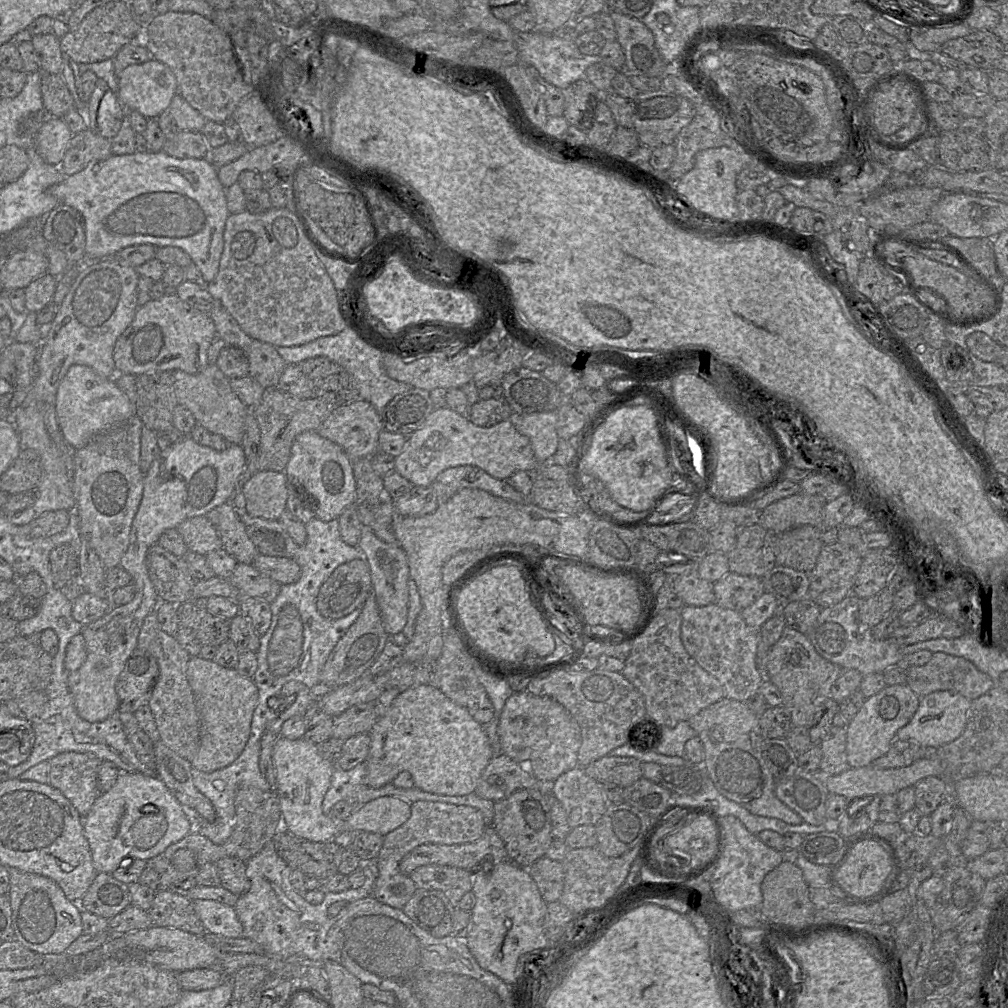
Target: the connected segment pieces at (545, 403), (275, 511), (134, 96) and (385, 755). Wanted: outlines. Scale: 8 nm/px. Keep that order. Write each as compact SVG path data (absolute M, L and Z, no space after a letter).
M520 367L506 374L501 382L503 396L515 415L557 411L565 401L553 383L542 372Z
M260 471L242 483L245 497L244 511L267 520L278 520L286 510L289 480L284 472Z
M150 58L122 70L118 75L116 93L126 110L135 110L148 119L156 119L169 107L173 96L178 93L178 85L175 74L168 65Z
M428 684L410 687L401 692L391 703L384 716L377 719L369 732L371 743L367 764L367 784L380 788L392 783L402 771L408 771L414 787L432 794L465 796L474 793L478 781L494 758L484 727L473 719L468 710L462 707L438 688Z

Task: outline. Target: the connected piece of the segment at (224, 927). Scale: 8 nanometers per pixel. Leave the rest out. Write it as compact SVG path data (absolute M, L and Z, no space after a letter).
M194 900L193 905L207 933L227 938L243 937L243 926L234 907L214 900Z

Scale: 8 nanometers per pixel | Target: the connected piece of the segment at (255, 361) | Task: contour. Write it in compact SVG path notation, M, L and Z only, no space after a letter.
M254 340L245 350L249 364L249 376L264 388L275 388L287 366L271 344Z

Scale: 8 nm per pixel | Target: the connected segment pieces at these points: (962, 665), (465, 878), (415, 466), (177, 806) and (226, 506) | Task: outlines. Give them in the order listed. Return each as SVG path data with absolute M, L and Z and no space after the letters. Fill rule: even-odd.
M943 652L933 653L925 665L905 667L905 672L906 684L918 697L924 697L936 691L951 691L957 692L969 700L975 700L994 687L994 681L977 669L972 662Z
M429 864L418 867L409 876L417 889L441 891L455 908L457 908L463 895L471 891L474 886L474 871L451 866Z
M445 406L432 411L423 425L407 437L402 452L395 457L394 470L415 486L430 486L440 472L461 465L479 467L497 479L507 479L517 471L541 466L535 458L530 439L521 434L511 420L504 420L490 427L481 427L472 423L468 417Z
M121 772L115 784L98 796L83 818L95 870L112 873L125 860L149 860L180 841L193 829L193 817L157 775ZM154 805L158 811L143 814L141 808Z
M223 503L205 515L216 528L225 549L238 563L253 564L259 555L247 535L240 511L231 503Z

